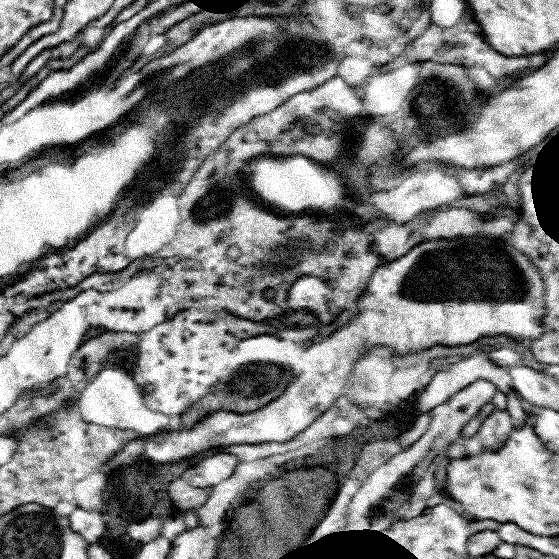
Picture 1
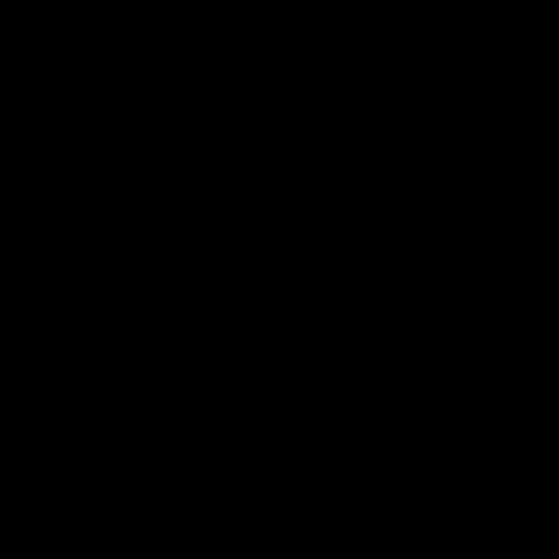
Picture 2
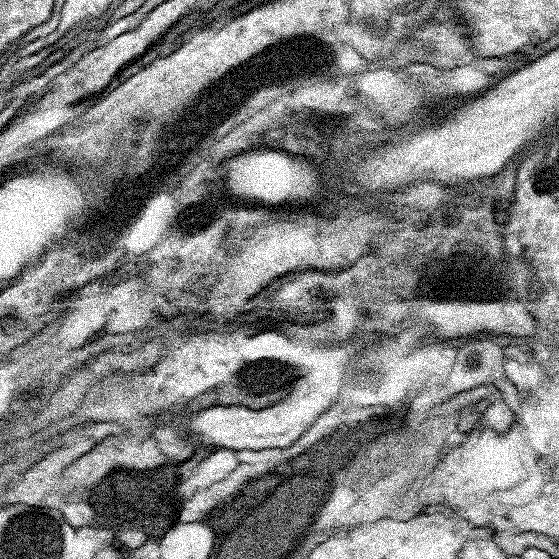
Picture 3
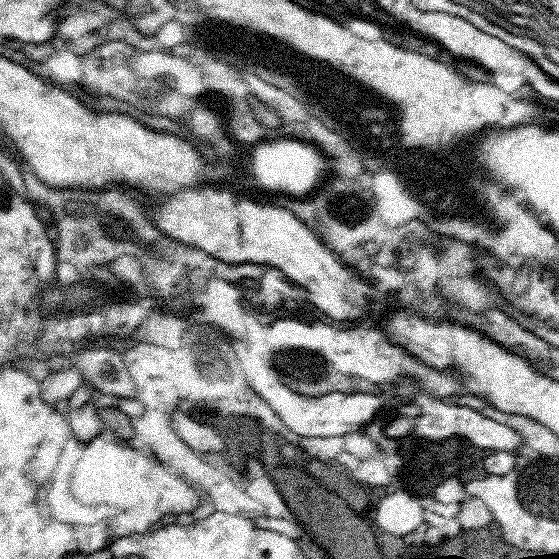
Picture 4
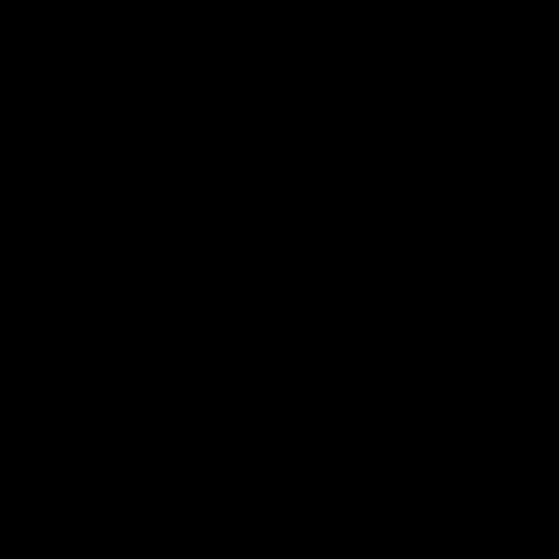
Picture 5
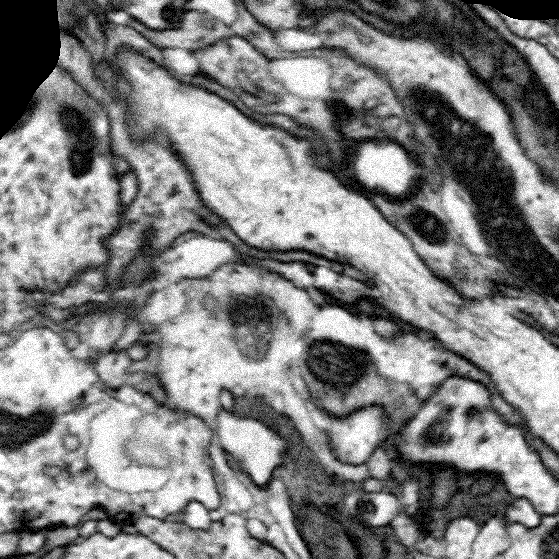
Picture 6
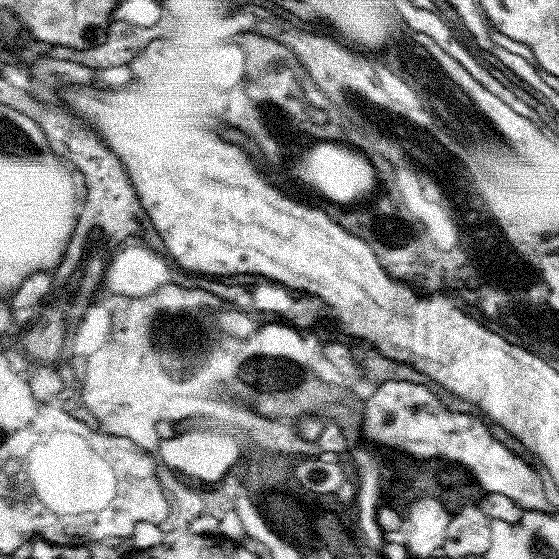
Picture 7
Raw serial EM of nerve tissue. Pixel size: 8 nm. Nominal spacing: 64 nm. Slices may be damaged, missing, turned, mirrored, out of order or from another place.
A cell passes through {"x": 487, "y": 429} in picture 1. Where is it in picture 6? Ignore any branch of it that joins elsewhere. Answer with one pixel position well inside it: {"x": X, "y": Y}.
{"x": 110, "y": 365}

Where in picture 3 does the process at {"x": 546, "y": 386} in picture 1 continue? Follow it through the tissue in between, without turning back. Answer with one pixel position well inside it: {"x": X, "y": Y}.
{"x": 531, "y": 376}

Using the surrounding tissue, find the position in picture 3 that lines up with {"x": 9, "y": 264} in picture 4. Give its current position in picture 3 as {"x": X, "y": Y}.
{"x": 548, "y": 242}

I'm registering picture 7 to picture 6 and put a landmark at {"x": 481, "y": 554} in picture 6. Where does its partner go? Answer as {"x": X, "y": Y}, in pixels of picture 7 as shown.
{"x": 455, "y": 547}

